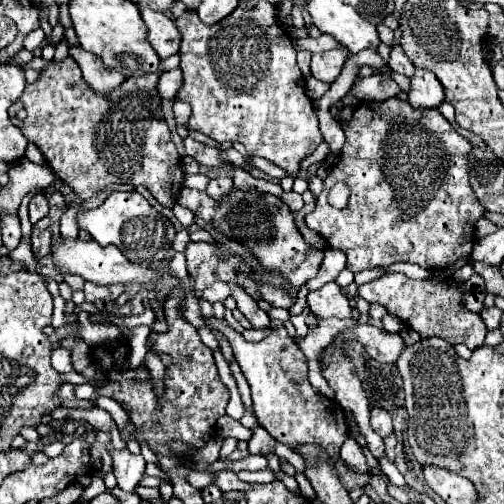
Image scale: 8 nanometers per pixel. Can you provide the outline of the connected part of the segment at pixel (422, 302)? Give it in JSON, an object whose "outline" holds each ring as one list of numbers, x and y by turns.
{"outline":[[388,273,358,287,358,293,368,303,384,305,388,313,396,315,404,325,418,331,422,339,436,335,452,345,464,343,472,351,484,343,484,335,488,329,478,313,470,313,462,307,462,283,436,283,430,279,414,281,404,273]]}

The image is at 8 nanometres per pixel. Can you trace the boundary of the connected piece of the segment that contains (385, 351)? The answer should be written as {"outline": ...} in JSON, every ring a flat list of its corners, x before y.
{"outline":[[360,325,354,331,344,331,334,341,350,341,350,339,358,339,364,345,366,353,380,363,396,363,402,353,402,347,406,347,398,333,388,333,372,325]]}

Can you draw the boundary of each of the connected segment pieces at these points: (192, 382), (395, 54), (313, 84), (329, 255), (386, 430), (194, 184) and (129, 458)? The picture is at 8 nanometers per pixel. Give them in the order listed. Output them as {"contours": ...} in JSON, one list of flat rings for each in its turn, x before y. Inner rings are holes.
{"contours":[[[178,285,164,301,168,331,164,333,152,331,146,341,146,347,150,351,156,351,158,355,166,353,172,357,172,365,166,367,164,371,162,395,156,395,150,375,146,377,146,381,142,381,140,369,130,369,128,343,117,340,92,347,92,361,96,367,94,381,100,385,96,385,96,393,90,401,96,403,98,397,112,397,114,401,118,401,128,413,128,425,124,427,124,431,120,431,122,441,126,443,128,437,132,437,138,443,146,443,156,455,164,455,164,457,178,457,170,449,172,441,182,441,194,449,206,447,206,443,218,435,216,421,220,415,226,413,226,405,230,399,226,385,218,377,212,349,200,341,198,329,182,317,180,311,182,301,184,301,184,287]],[[394,45,392,53,390,53,388,65,390,65,396,73,402,73,402,75,406,75,406,77,412,77,412,75,414,75,414,65,412,65,412,61,404,55,404,51,402,51,400,45]],[[308,77,308,79,306,79,306,95,308,95,312,101,320,99,328,89,330,89,328,83,322,83,322,81,314,79,314,77]],[[326,249,324,251,324,261,322,261,322,267,320,267,318,275,310,283,306,283,308,291,320,289,322,285,334,281,344,267,346,267,346,255,342,251,336,251,336,249]],[[370,405,370,427,380,437,388,437,392,433,392,419,384,409,378,409,376,405]],[[185,174,182,186,203,192,206,190,209,181,210,178,204,174]],[[111,441,107,444,107,449,114,459,114,475,118,479,118,487,124,491,134,491,134,487,144,475,144,467,146,467,144,457,132,455,128,449,116,451]]]}

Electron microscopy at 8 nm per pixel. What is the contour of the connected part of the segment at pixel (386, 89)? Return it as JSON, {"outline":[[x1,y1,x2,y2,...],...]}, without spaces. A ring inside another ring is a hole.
{"outline":[[384,73,372,77,358,77,350,89,350,95,360,101,386,101,400,93,400,87,394,79]]}

